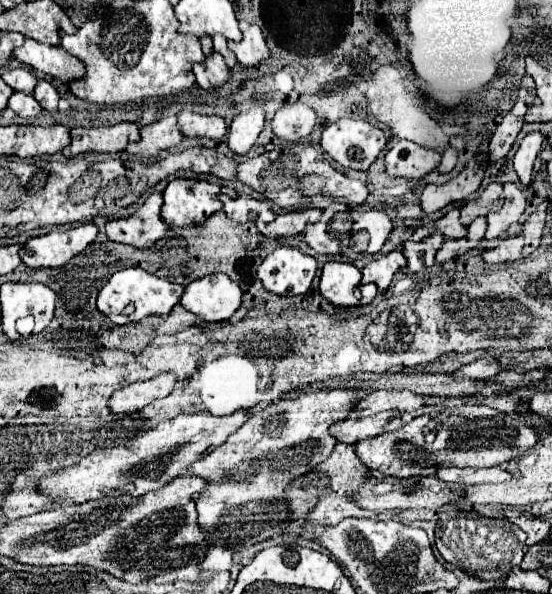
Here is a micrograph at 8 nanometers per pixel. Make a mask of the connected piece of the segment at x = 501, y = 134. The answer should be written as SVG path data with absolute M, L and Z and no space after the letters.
M522 83L522 89L520 89L520 95L518 95L518 101L516 105L510 109L510 113L498 123L492 139L490 139L490 159L496 161L496 159L502 159L506 157L506 153L510 151L512 143L516 141L516 135L520 133L522 125L524 125L524 115L526 115L526 109L534 103L534 97L530 95L532 91L532 85L528 87L526 83Z

